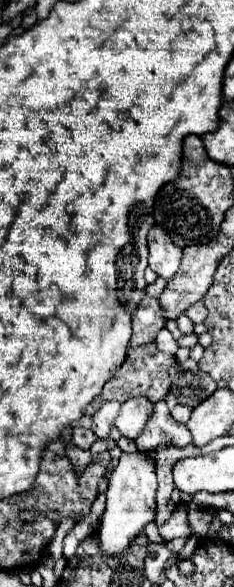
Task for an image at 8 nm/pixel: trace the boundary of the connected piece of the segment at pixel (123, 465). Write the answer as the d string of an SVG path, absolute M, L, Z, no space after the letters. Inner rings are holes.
M122 453L118 465L112 471L106 497L108 497L108 503L100 519L96 537L98 537L102 555L116 557L124 553L126 549L130 549L138 533L142 533L144 527L154 521L154 515L156 515L156 467L154 463L148 461L144 453L140 455Z

